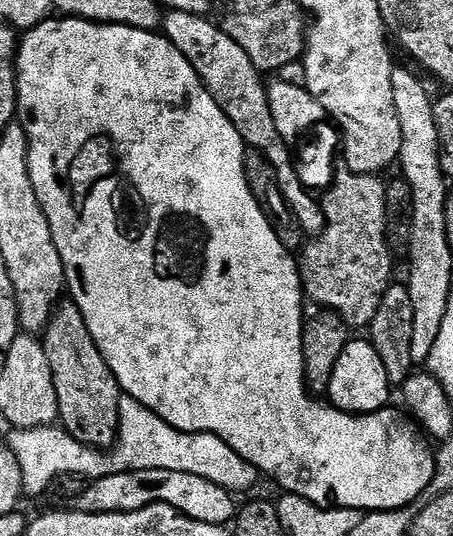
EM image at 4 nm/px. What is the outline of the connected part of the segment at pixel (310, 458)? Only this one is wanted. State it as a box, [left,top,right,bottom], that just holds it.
[16,18,436,514]

